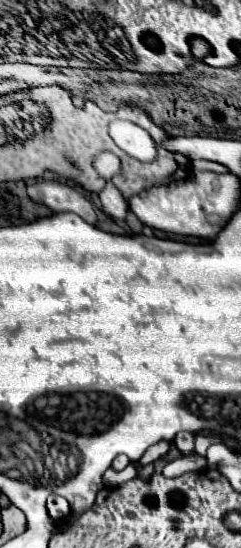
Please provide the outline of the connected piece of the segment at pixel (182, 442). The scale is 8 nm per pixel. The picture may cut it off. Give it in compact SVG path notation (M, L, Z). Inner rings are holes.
M179 432L173 442L181 454L189 454L193 450L193 434L189 434L189 432Z

